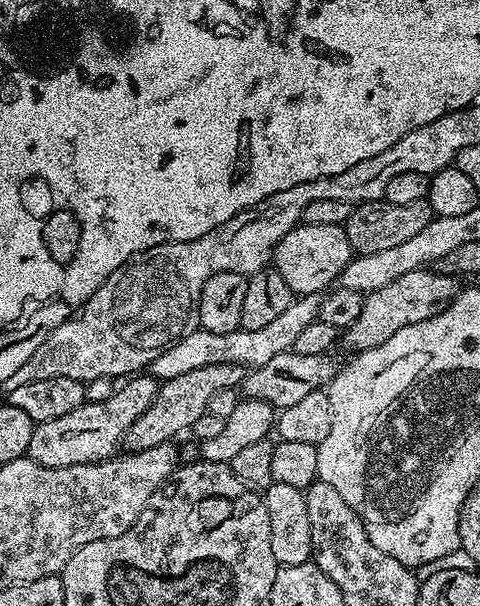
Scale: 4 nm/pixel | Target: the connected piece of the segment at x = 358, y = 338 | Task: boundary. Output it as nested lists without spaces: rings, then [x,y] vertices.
[[[432,267],[406,271],[406,275],[394,279],[394,283],[386,283],[386,287],[365,296],[358,319],[354,319],[354,323],[350,323],[350,327],[343,330],[342,345],[344,341],[346,348],[352,349],[353,354],[358,354],[370,347],[386,343],[386,339],[398,335],[402,327],[434,319],[434,315],[446,311],[457,293],[461,292],[462,285],[459,283],[461,282],[455,276],[442,274]]]

